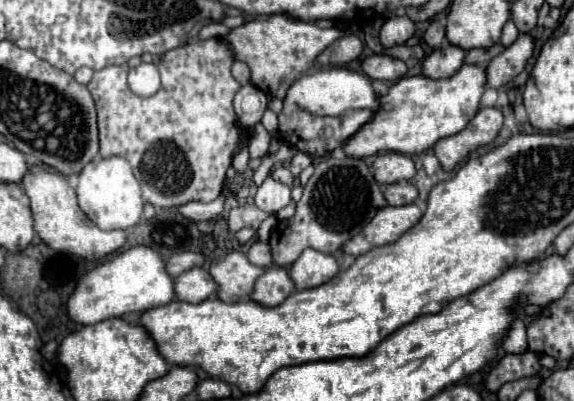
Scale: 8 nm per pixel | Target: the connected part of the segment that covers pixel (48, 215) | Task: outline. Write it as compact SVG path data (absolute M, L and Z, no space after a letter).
M31 165L31 171L27 171L19 185L31 201L29 205L33 213L33 229L47 247L85 259L101 259L125 243L125 231L103 231L91 223L91 219L87 219L87 215L77 205L75 189L57 171Z

